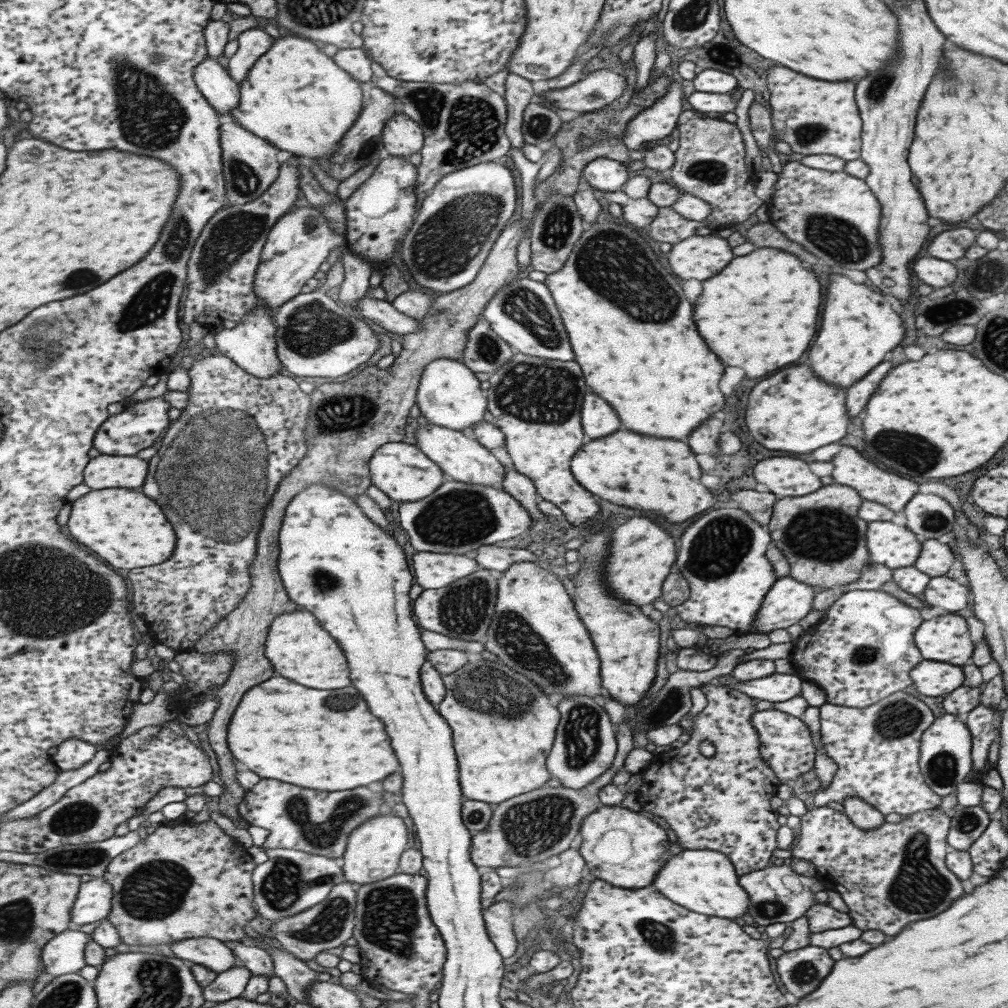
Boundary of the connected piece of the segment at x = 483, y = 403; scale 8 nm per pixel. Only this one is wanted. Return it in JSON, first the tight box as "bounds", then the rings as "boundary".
{"bounds":[416,358,489,432],"boundary":[[[438,358],[430,362],[422,374],[416,402],[421,414],[433,424],[467,432],[485,420],[489,401],[475,371],[464,361],[450,358]]]}

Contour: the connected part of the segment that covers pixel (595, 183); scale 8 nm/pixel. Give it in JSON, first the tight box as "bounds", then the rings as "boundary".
{"bounds":[584,157,627,192],"boundary":[[[597,157],[584,168],[584,177],[593,189],[613,192],[620,190],[627,180],[627,172],[623,164],[616,159]]]}

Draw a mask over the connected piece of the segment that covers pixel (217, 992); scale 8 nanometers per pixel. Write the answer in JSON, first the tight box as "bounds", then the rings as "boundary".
{"bounds":[204,962,252,1003],"boundary":[[[243,962],[223,974],[218,974],[217,978],[204,989],[207,1002],[213,1000],[222,1003],[239,998],[248,987],[252,976],[251,970],[245,967]]]}

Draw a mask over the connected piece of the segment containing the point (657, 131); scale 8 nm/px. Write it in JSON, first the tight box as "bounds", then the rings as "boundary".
{"bounds":[622,81,683,150],"boundary":[[[671,81],[667,93],[628,122],[622,134],[622,142],[628,150],[641,150],[646,142],[669,135],[682,113],[681,100],[683,93],[679,83]]]}

